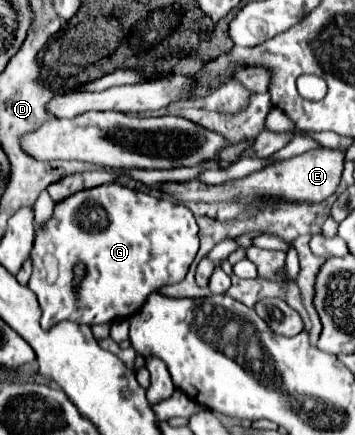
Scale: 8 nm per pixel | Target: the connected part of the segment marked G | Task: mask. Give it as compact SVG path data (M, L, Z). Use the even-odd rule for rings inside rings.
M116 182L102 184L90 190L72 194L56 204L46 230L36 232L32 258L32 276L28 286L38 296L42 306L42 326L48 330L56 322L72 320L78 324L104 324L120 318L130 318L140 310L152 292L158 292L166 284L184 280L198 250L198 224L192 210L176 200L154 198L146 192L120 186ZM82 262L86 266L84 276L76 282L74 266Z

